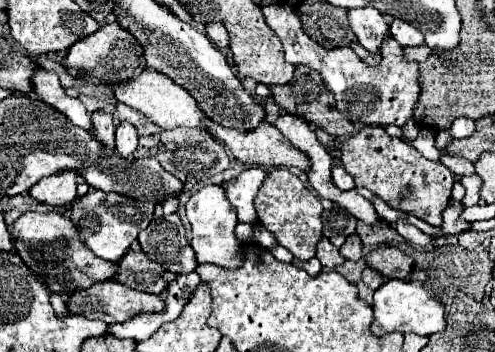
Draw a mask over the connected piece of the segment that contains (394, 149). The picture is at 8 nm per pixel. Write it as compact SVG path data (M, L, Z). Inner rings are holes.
M364 126L340 148L340 160L352 174L356 188L368 188L390 208L412 214L432 226L442 224L442 210L450 202L454 174L440 162L426 160L402 138L390 138L382 126Z

